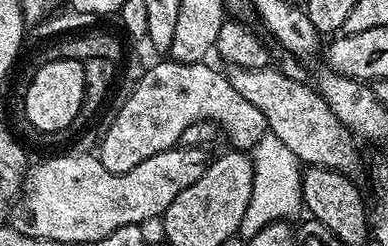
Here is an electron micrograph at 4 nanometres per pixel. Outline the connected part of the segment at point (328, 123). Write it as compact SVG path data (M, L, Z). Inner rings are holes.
M274 65L260 69L230 67L228 78L232 89L236 89L244 101L252 101L252 105L264 113L269 134L284 141L303 164L327 167L342 175L355 174L354 170L362 163L354 144L355 136L338 120L336 113L332 113L321 92L309 82L292 81L292 77L284 77L282 70Z

